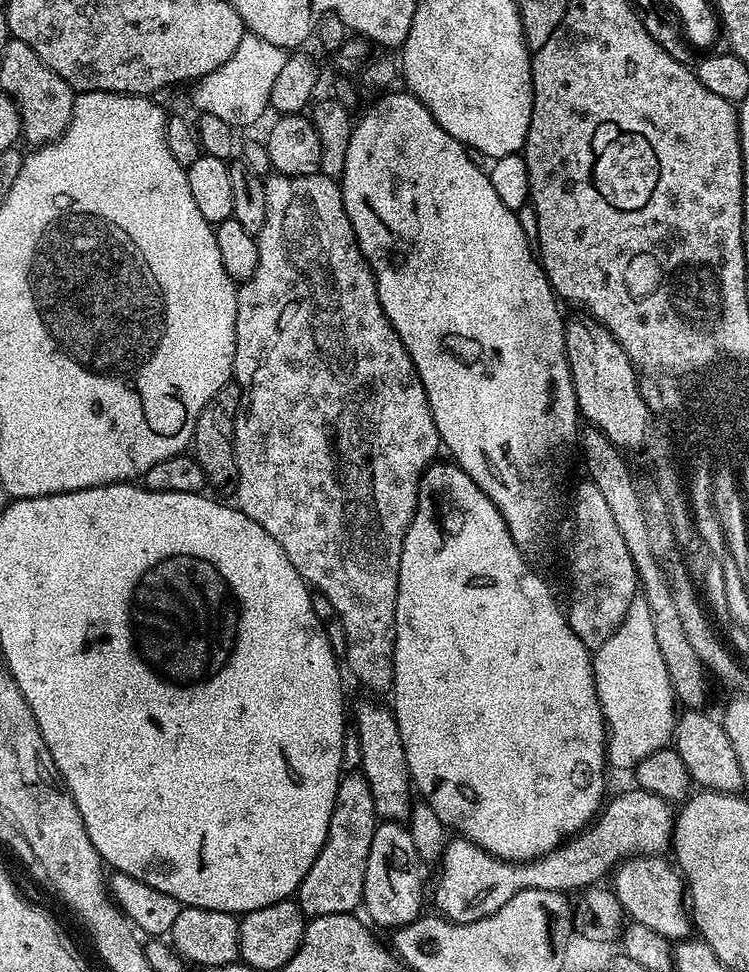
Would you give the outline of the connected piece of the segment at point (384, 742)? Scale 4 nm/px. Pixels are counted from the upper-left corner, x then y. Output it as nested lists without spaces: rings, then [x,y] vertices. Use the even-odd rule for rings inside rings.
[[[379,699],[360,700],[356,704],[356,720],[354,726],[358,730],[358,742],[362,746],[362,758],[359,771],[363,772],[366,782],[370,782],[370,795],[374,797],[377,817],[384,822],[404,822],[412,815],[414,803],[414,785],[411,776],[408,775],[408,763],[406,762],[406,750],[402,746],[402,734],[398,734],[396,716],[387,703],[379,704]]]

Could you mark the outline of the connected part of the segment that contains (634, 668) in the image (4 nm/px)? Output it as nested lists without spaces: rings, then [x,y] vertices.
[[[643,598],[632,601],[630,610],[614,634],[604,640],[601,648],[595,649],[592,673],[604,711],[608,734],[606,760],[611,767],[613,764],[616,768],[635,769],[646,754],[654,754],[654,750],[662,750],[673,743],[678,701],[672,690],[666,663],[658,650],[650,608]]]

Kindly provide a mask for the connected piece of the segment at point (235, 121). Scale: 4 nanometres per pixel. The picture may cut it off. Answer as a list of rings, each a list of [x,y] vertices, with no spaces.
[[[246,34],[242,42],[238,42],[238,50],[218,70],[206,74],[195,81],[192,100],[200,112],[215,114],[222,122],[230,122],[233,126],[252,124],[270,108],[270,94],[274,90],[274,78],[278,78],[282,66],[286,66],[289,53],[285,49],[266,42],[266,38],[258,38]]]

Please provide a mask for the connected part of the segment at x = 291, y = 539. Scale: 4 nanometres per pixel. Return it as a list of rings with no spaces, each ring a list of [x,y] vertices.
[[[272,174],[264,180],[265,194],[266,194],[266,216],[265,225],[262,226],[259,235],[256,236],[256,245],[258,246],[258,270],[254,270],[254,274],[249,280],[243,281],[236,290],[236,353],[234,354],[234,362],[232,363],[234,369],[235,383],[239,384],[242,393],[243,403],[248,404],[248,412],[241,411],[234,420],[234,443],[236,446],[236,474],[238,479],[235,481],[234,489],[236,488],[236,500],[241,512],[245,512],[254,522],[258,522],[258,526],[262,526],[262,530],[266,530],[266,534],[270,534],[270,538],[274,538],[274,542],[278,542],[278,546],[282,546],[282,550],[286,554],[286,558],[290,558],[290,562],[294,566],[294,570],[298,570],[298,574],[304,579],[305,584],[311,586],[315,591],[325,595],[330,600],[337,615],[340,617],[341,624],[345,628],[345,641],[348,643],[348,651],[346,655],[346,662],[348,668],[369,688],[369,693],[380,694],[376,692],[387,693],[392,686],[392,679],[394,678],[394,670],[392,669],[392,651],[394,650],[394,642],[396,641],[396,599],[398,598],[398,574],[400,573],[400,559],[402,558],[402,546],[404,539],[408,533],[410,522],[416,513],[416,503],[418,502],[418,494],[420,493],[420,479],[424,477],[424,472],[428,465],[437,459],[436,451],[441,451],[442,445],[440,442],[440,435],[434,426],[434,418],[430,414],[430,402],[424,393],[424,387],[420,381],[420,376],[416,372],[416,368],[412,365],[410,354],[406,350],[406,346],[402,346],[402,338],[398,338],[398,334],[392,328],[392,323],[386,318],[386,314],[382,310],[382,302],[378,298],[378,290],[376,289],[376,275],[372,272],[372,267],[368,265],[363,254],[360,252],[359,246],[356,244],[356,235],[352,229],[350,218],[344,209],[342,202],[342,190],[339,183],[335,179],[332,180],[325,174],[317,174],[314,176],[281,176],[279,174]]]

